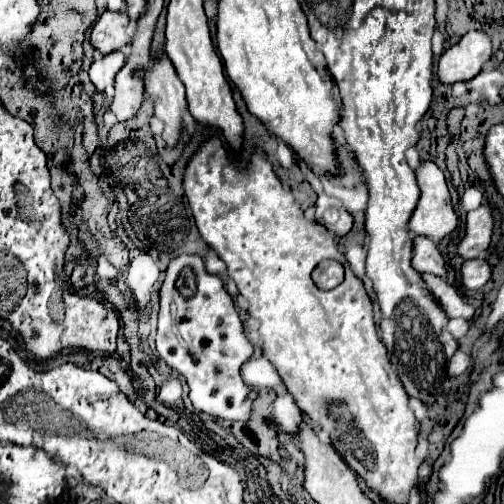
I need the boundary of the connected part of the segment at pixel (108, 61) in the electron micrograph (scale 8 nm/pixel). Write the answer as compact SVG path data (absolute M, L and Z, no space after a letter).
M118 50L114 54L94 60L94 64L90 68L90 80L98 92L104 92L108 86L114 84L114 78L116 78L118 70L126 64L126 58L128 58L128 52Z

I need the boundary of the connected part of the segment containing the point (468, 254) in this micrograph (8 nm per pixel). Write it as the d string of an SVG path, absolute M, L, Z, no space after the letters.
M480 206L472 210L466 218L466 224L468 224L468 232L458 246L458 254L470 260L484 254L492 242L492 232L494 232L492 210L488 206Z

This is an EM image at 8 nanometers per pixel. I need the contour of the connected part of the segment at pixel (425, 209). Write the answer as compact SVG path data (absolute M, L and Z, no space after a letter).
M422 162L416 178L422 194L408 222L410 232L440 242L458 228L458 216L452 208L446 178L434 162Z

